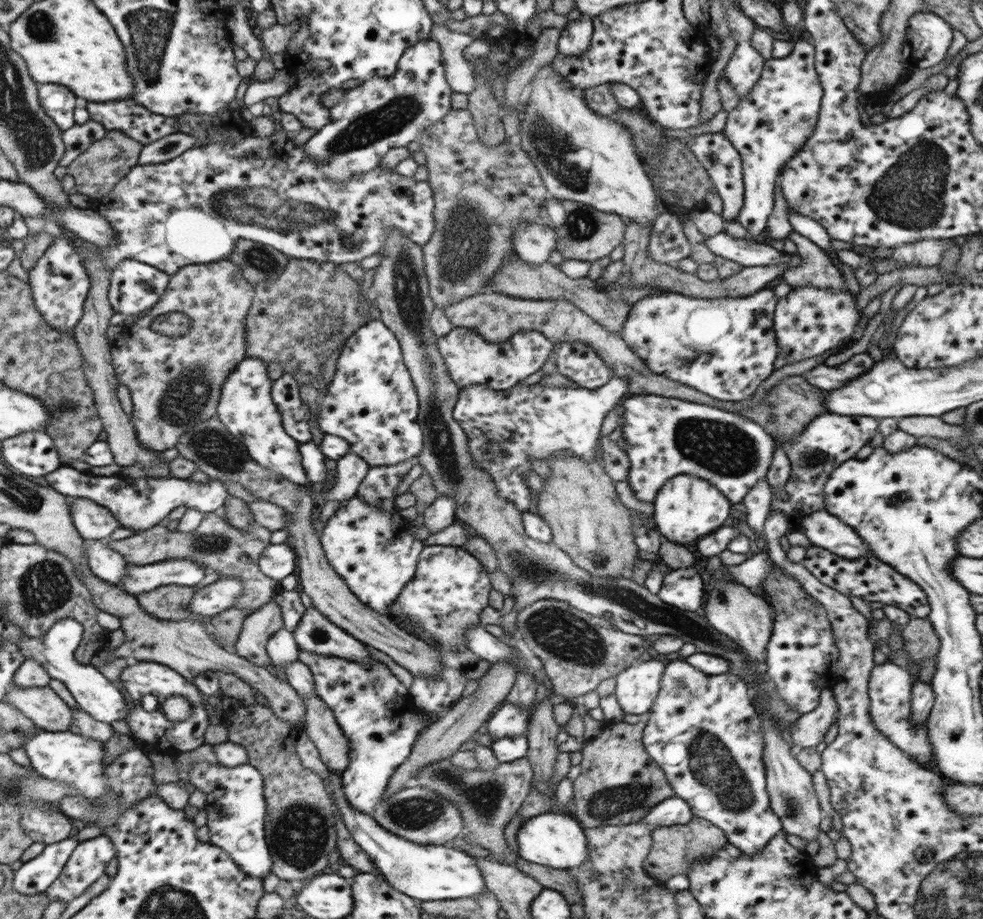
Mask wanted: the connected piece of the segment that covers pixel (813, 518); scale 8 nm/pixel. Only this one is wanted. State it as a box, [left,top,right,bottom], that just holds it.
[800,510,872,559]

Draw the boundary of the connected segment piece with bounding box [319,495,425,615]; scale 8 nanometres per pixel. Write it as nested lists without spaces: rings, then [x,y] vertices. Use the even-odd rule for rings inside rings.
[[[354,495],[341,502],[340,507],[329,518],[329,521],[319,528],[324,555],[326,555],[328,563],[334,567],[334,571],[346,581],[348,588],[360,599],[360,602],[384,615],[388,611],[388,607],[394,603],[394,599],[402,592],[406,583],[412,580],[420,553],[425,547],[424,542],[408,533],[406,525],[409,524],[409,521],[405,520],[399,524],[399,528],[394,528],[392,516],[378,511],[378,507],[366,503],[360,495]]]

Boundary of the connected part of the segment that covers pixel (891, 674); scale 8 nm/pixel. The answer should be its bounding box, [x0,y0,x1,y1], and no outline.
[869,662,934,767]

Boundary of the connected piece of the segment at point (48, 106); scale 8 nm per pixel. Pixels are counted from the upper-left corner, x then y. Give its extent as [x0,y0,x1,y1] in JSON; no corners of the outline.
[39,84,76,130]

